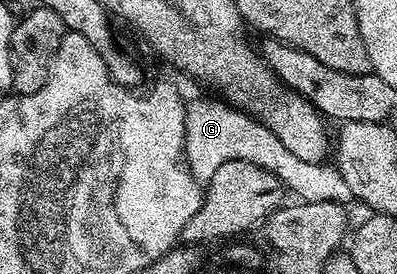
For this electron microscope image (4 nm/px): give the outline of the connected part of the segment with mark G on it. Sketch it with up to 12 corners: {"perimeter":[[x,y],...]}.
{"perimeter":[[190,99],[185,168],[206,183],[227,161],[278,176],[303,202],[345,204],[330,163],[293,155],[227,102]]}

